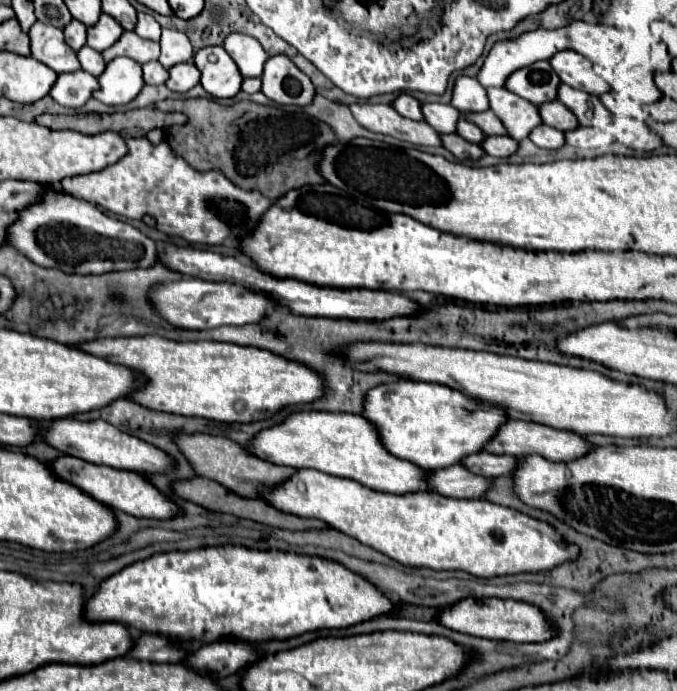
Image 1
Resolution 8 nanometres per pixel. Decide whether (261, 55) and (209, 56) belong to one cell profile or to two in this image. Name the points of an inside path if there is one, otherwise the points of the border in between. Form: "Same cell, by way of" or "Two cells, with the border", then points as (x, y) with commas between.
Two cells, with the border (222, 46), (228, 52), (228, 55), (230, 55), (230, 57), (236, 62), (239, 72), (242, 74), (242, 77), (244, 78)

